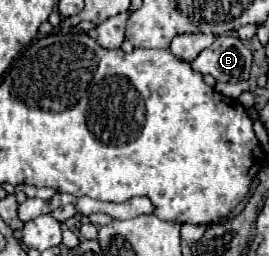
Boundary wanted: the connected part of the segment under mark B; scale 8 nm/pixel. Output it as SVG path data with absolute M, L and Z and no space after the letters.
M221 35L217 41L199 53L191 67L201 75L213 75L217 81L239 83L249 79L251 71L251 51L249 47L233 35Z

